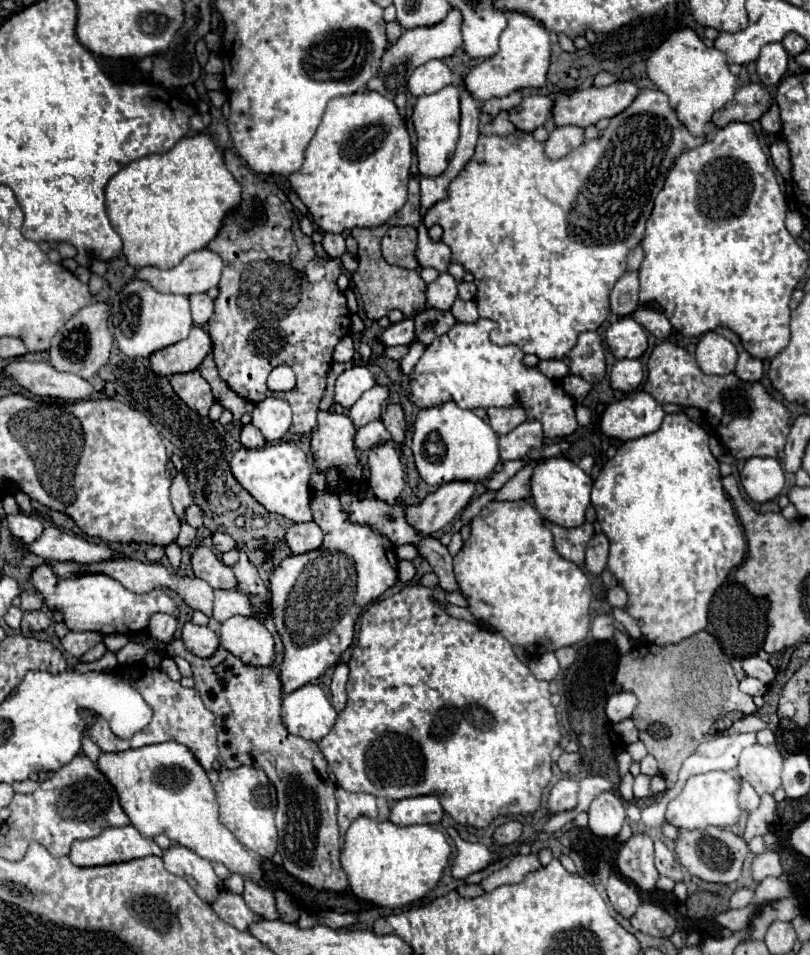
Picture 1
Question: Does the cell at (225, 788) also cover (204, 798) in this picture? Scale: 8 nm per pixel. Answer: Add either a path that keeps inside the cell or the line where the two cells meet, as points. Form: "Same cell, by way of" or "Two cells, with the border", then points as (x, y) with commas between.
Two cells, with the border (213, 785), (216, 800), (219, 804), (220, 822), (234, 834), (240, 841), (240, 844), (243, 844), (251, 853), (255, 853), (257, 857), (262, 859)

